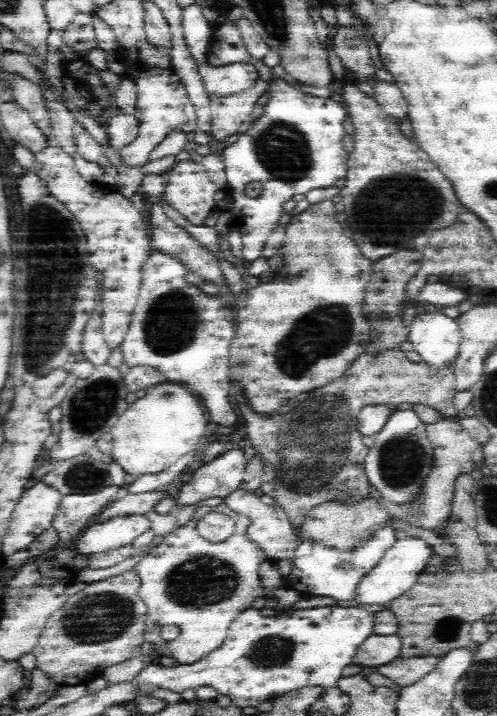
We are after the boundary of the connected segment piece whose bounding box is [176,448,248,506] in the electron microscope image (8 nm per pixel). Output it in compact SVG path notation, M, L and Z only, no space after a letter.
M232 448L224 454L220 454L216 460L206 462L202 468L194 472L192 482L182 484L182 492L178 494L176 504L198 504L200 500L214 498L214 496L228 496L238 490L238 486L244 482L244 470L246 470L246 456L242 448Z

